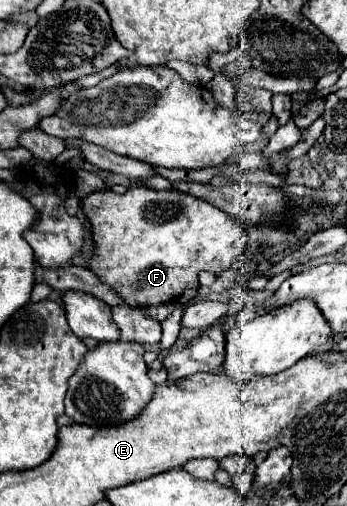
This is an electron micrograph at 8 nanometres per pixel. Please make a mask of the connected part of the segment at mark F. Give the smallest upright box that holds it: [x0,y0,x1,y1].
[82,187,246,307]

